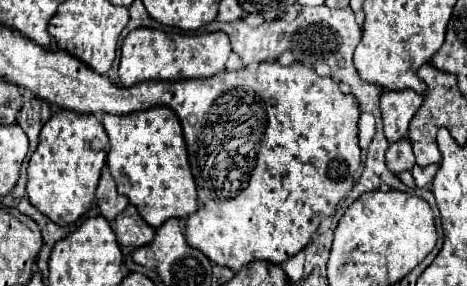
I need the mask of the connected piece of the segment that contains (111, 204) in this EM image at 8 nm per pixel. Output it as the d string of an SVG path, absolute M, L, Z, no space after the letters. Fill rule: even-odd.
M106 165L102 169L102 177L100 177L100 183L98 183L98 189L96 189L96 205L100 207L102 217L108 219L108 221L112 221L128 205L126 195L120 195L116 191L116 183L114 183Z

